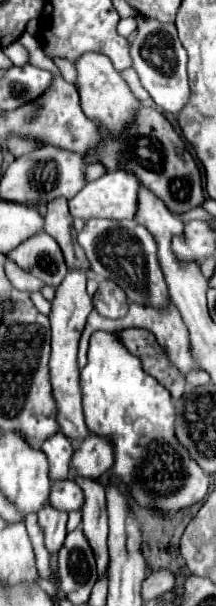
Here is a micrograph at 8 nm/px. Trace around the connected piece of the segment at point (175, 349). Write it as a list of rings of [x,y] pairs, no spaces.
[[[129,303],[129,311],[123,319],[119,321],[111,321],[111,319],[105,319],[101,317],[97,311],[91,311],[89,317],[87,317],[87,325],[81,333],[81,337],[89,339],[89,335],[97,329],[105,329],[105,331],[121,331],[121,329],[131,329],[131,327],[141,327],[141,329],[147,329],[151,331],[155,337],[157,337],[157,343],[161,343],[161,347],[167,351],[169,355],[169,361],[181,371],[181,375],[187,375],[189,371],[199,371],[191,353],[189,353],[189,333],[187,333],[187,327],[185,323],[181,321],[181,315],[177,311],[177,307],[173,307],[173,303],[169,303],[169,307],[165,307],[165,311],[157,311],[153,307],[141,307],[139,303]]]

